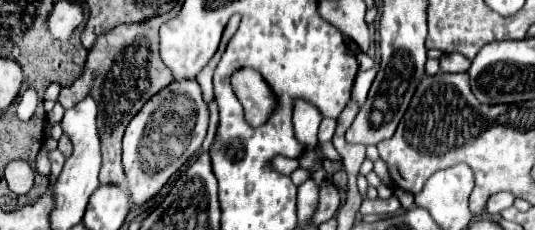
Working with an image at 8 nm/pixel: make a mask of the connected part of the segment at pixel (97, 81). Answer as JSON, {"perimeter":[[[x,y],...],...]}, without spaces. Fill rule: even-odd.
{"perimeter":[[[156,16],[138,24],[118,24],[108,34],[100,34],[88,52],[88,60],[82,76],[68,88],[62,86],[58,102],[64,110],[76,106],[90,94],[98,104],[98,132],[102,148],[102,170],[100,184],[124,186],[122,172],[122,134],[128,122],[140,112],[140,108],[158,90],[166,88],[174,78],[166,64],[160,60],[158,52],[158,30],[166,22],[166,16]]]}

